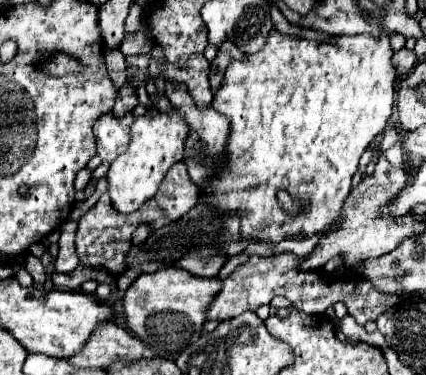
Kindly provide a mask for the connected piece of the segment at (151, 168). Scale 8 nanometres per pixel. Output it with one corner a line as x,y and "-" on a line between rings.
179,111
169,113
159,113
155,117
137,117
131,125
131,145
129,149
119,155
107,173
109,179
109,195
111,203
119,213
133,213
137,211
147,199
151,199
165,173
175,165
177,161
183,159
185,151
185,137
189,135
189,125
185,117

